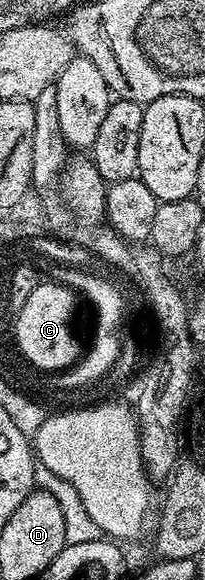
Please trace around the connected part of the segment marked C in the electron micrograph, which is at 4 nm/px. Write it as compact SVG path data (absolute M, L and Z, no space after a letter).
M44 280L21 307L19 317L19 341L29 359L40 364L65 363L69 355L80 355L81 346L75 338L75 299L77 293L68 286Z

